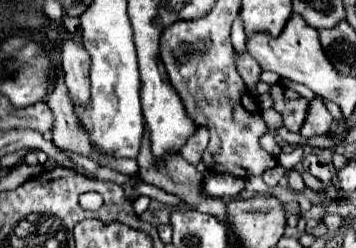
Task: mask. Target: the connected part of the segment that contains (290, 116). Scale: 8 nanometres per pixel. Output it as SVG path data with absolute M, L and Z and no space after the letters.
M271 85L269 95L273 99L273 109L283 117L283 125L289 131L295 131L297 133L299 127L303 125L303 117L305 117L305 111L307 111L309 101L307 99L287 99L283 95L281 85Z

